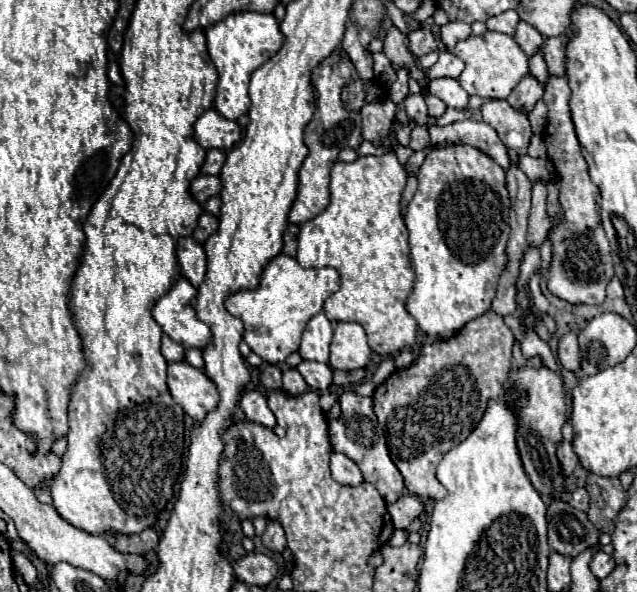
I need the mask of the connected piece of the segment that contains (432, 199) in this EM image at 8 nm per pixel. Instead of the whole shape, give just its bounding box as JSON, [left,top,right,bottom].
[406,145,510,339]

